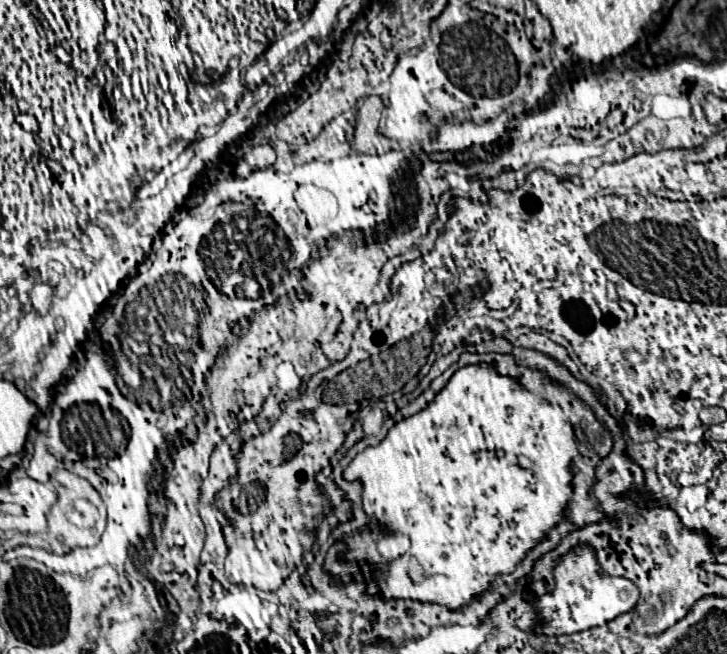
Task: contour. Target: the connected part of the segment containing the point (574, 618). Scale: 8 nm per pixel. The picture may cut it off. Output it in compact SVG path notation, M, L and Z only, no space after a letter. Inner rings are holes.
M589 544L573 546L557 560L553 572L555 589L537 598L533 604L537 612L537 634L559 636L603 626L609 620L633 610L639 600L639 588L631 580L602 574L595 550Z

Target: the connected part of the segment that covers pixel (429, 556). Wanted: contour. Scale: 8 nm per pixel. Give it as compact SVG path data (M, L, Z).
M479 364L479 366L465 366L453 374L449 384L437 394L437 402L433 400L425 410L419 414L397 422L385 440L379 446L369 446L345 470L347 480L361 480L363 482L363 506L365 512L379 522L393 526L393 530L411 538L411 552L387 564L387 570L381 572L381 580L369 580L369 592L383 594L389 598L411 598L411 600L425 600L425 602L439 602L447 608L455 610L465 604L477 594L483 594L489 588L489 582L497 574L513 572L517 562L525 558L525 552L533 548L537 542L545 538L551 526L561 522L561 512L571 496L571 460L577 456L577 444L573 440L573 428L565 422L561 410L531 392L525 392L513 378L499 376L493 366Z

